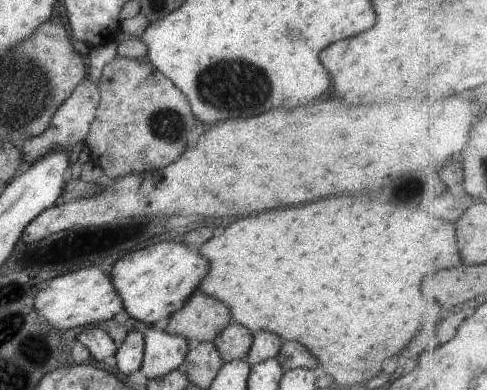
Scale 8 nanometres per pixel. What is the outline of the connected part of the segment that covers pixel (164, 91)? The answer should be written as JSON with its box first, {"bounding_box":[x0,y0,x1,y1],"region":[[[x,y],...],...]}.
{"bounding_box":[83,56,194,179],"region":[[[116,56],[110,62],[94,67],[97,71],[99,103],[94,111],[87,135],[83,140],[90,160],[101,168],[104,178],[117,179],[134,172],[162,168],[172,164],[186,148],[188,134],[194,128],[194,116],[185,97],[144,56],[138,58]]]}

